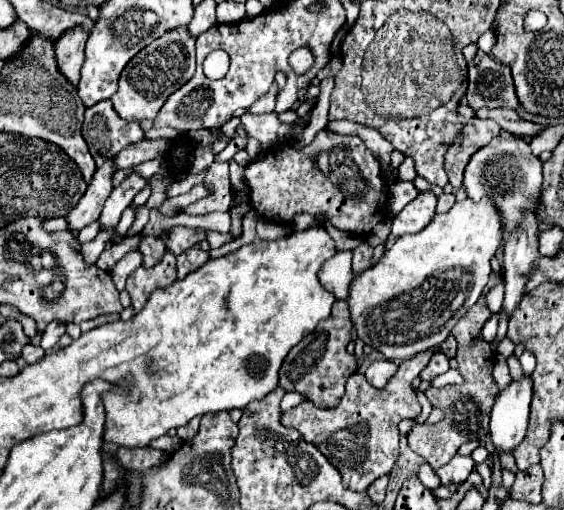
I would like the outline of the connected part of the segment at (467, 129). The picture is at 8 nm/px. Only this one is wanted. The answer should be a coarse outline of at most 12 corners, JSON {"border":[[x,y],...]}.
{"border":[[475,119],[463,125],[445,153],[453,189],[461,187],[471,155],[487,145],[501,127]]}

